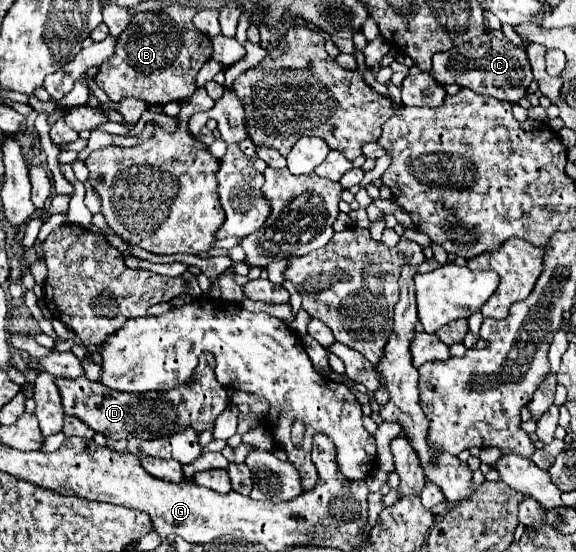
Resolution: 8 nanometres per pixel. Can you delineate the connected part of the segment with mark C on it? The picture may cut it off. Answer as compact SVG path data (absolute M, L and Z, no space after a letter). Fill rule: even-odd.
M482 34L474 38L472 42L466 42L452 50L434 54L430 74L440 84L458 84L462 88L474 90L476 94L492 96L492 98L506 100L512 104L518 102L526 94L532 82L532 70L530 70L530 62L528 62L524 48L514 46L506 38L498 40L492 34Z

